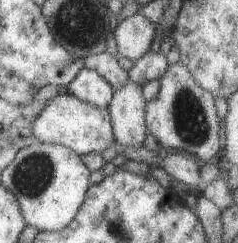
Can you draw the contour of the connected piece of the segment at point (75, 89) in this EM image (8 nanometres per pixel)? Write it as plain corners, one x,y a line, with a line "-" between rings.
86,67
66,89
99,108
108,108
115,95
115,87
98,70

